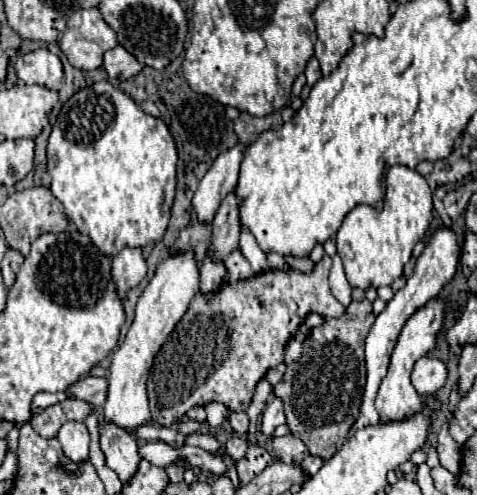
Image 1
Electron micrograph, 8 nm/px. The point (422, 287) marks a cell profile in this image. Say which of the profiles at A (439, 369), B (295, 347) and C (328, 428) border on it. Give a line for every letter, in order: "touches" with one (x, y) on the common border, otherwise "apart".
A: apart
B: apart
C: touches (365, 375)

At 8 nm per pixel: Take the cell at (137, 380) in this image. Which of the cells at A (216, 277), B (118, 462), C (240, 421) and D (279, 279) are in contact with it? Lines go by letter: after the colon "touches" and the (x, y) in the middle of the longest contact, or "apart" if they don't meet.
A: touches (199, 278)
B: touches (118, 424)
C: apart
D: touches (158, 352)

